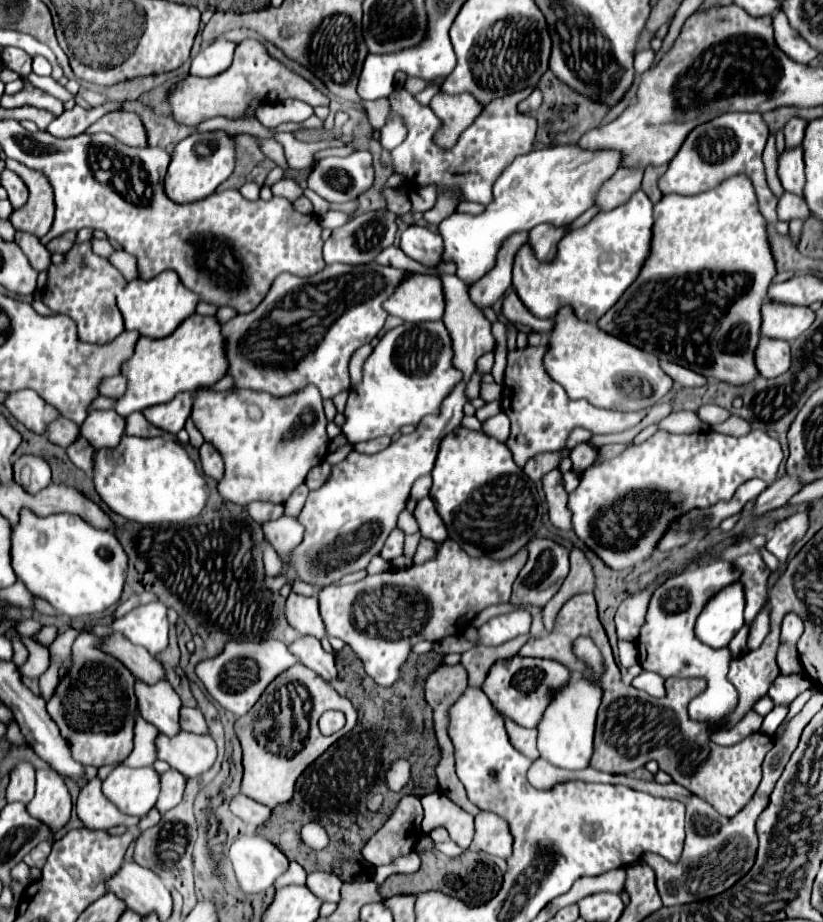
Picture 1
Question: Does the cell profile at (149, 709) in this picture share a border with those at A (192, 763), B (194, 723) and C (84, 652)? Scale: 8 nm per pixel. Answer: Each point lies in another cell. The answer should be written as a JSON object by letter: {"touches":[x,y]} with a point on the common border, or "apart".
{"A":{"touches":[169,736]},"B":{"touches":[179,718]},"C":{"touches":[137,698]}}

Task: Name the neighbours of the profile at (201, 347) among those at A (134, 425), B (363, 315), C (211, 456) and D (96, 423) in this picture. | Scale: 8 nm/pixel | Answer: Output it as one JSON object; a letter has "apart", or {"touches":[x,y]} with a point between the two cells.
{"A":{"touches":[133,413]},"B":{"touches":[223,349]},"C":"apart","D":{"touches":[118,414]}}

